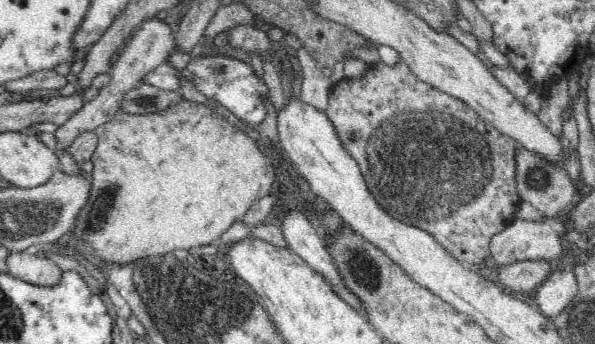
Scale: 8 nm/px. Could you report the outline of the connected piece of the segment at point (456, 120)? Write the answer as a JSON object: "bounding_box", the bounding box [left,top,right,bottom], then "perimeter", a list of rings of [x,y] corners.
{"bounding_box":[324,61,521,269],"perimeter":[[[383,61],[373,63],[367,66],[363,78],[342,77],[331,88],[328,96],[328,106],[324,110],[329,122],[333,123],[343,147],[351,153],[351,157],[358,162],[362,169],[363,179],[367,182],[367,188],[370,189],[371,196],[378,201],[379,207],[391,215],[393,219],[398,218],[409,224],[411,227],[419,228],[428,234],[431,234],[439,244],[443,245],[457,260],[464,262],[469,267],[479,269],[481,262],[491,258],[489,253],[489,244],[491,238],[496,233],[502,232],[511,222],[516,220],[515,210],[521,204],[521,187],[517,185],[516,180],[516,140],[497,131],[487,119],[481,118],[479,112],[472,110],[463,100],[456,99],[455,96],[448,95],[437,87],[431,86],[418,76],[407,66],[405,61],[399,61],[395,66],[389,66]]]}

